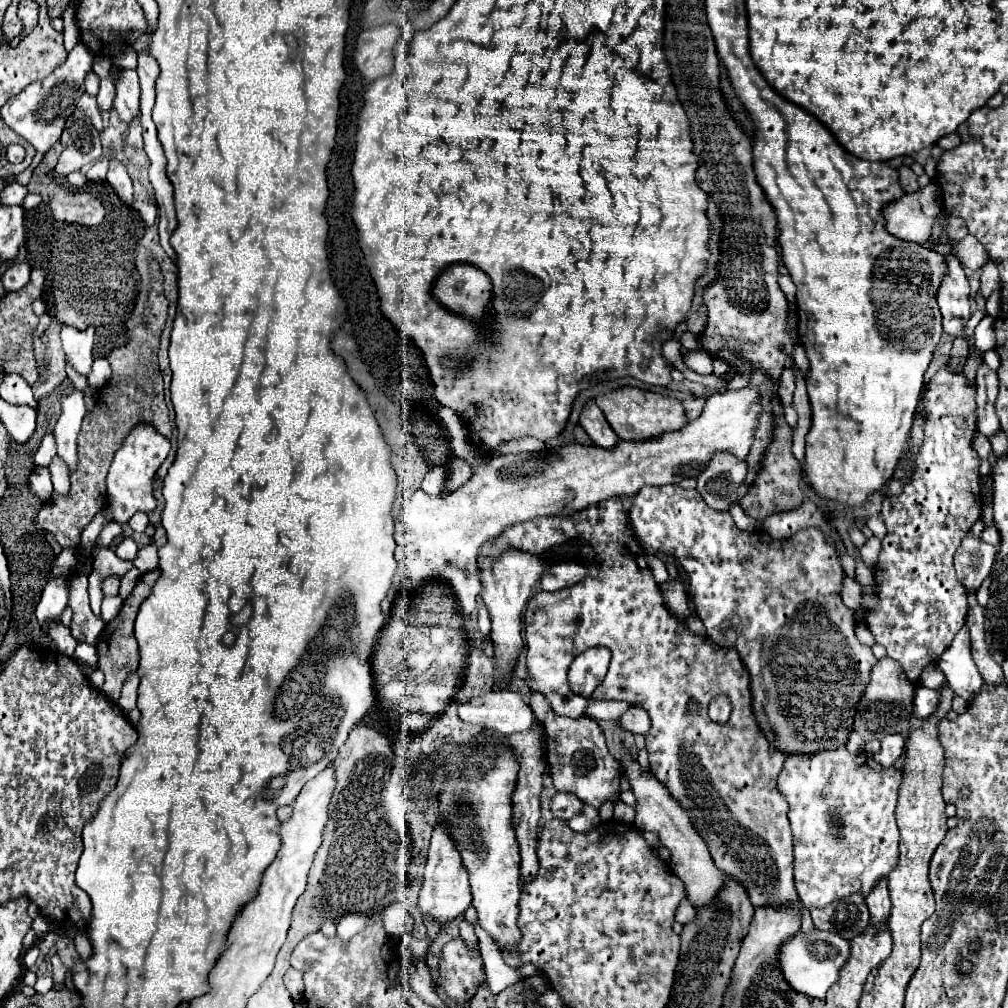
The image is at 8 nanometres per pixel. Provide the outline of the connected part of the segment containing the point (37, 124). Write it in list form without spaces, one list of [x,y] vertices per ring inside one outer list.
[[[75,46],[69,52],[67,60],[61,66],[57,66],[57,70],[53,70],[53,74],[39,82],[31,82],[23,92],[19,92],[3,106],[3,122],[9,128],[13,128],[19,136],[23,136],[29,144],[33,144],[37,152],[45,154],[59,140],[65,128],[65,120],[73,114],[77,100],[85,92],[85,74],[91,70],[93,58],[95,54],[89,48]]]

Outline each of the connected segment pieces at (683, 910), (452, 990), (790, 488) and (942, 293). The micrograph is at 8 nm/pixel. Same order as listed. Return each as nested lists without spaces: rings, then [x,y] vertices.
[[[685,894],[685,898],[681,900],[681,904],[679,904],[679,908],[677,908],[677,922],[679,924],[687,924],[689,920],[693,920],[695,918],[695,908],[693,908],[693,904],[689,902],[689,898],[687,898],[687,894]]]
[[[463,938],[445,944],[439,958],[437,986],[457,1002],[467,1002],[483,984],[483,958],[479,950],[471,950]]]
[[[773,400],[775,406],[775,418],[777,418],[777,426],[775,426],[775,440],[771,442],[767,456],[763,460],[763,468],[755,480],[755,484],[749,488],[749,494],[741,500],[741,508],[745,510],[745,514],[749,514],[755,520],[765,520],[767,516],[779,514],[779,512],[787,512],[787,510],[795,510],[803,504],[805,492],[803,488],[799,488],[801,484],[801,466],[797,462],[797,458],[791,452],[791,428],[785,424],[783,420],[783,406],[779,404],[779,400]]]
[[[947,254],[947,272],[937,292],[939,310],[943,316],[943,330],[951,336],[961,336],[963,326],[971,316],[971,292],[969,280],[963,272],[963,266],[953,254]]]

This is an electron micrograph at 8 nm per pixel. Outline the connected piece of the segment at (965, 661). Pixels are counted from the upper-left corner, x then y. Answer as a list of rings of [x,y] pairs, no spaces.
[[[963,626],[957,636],[953,638],[949,650],[939,658],[939,668],[943,670],[949,688],[965,698],[967,702],[981,690],[983,678],[971,658],[971,648],[969,648],[969,628]]]

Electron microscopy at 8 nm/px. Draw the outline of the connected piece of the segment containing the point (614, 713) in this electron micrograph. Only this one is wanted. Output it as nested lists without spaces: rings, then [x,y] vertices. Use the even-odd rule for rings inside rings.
[[[589,700],[589,706],[585,708],[585,718],[593,720],[617,720],[625,710],[629,708],[627,702],[593,702]]]

